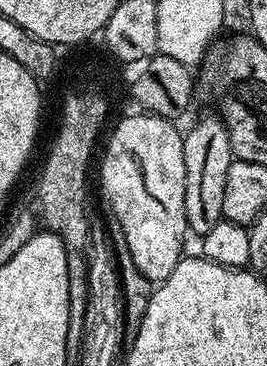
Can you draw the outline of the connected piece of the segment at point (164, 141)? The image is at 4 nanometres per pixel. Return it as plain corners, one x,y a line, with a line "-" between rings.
135,112
124,118
116,126
104,163
100,166
100,178
104,181
104,194
108,197
111,217
116,219
134,258
134,268
142,272
153,284
164,282
170,272
179,264
184,250
184,234
189,233
188,221
184,215
184,189
186,188
186,160
184,159
184,139
181,131
176,131
177,123
156,114

